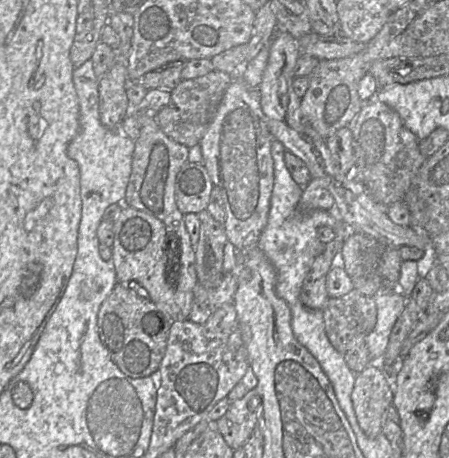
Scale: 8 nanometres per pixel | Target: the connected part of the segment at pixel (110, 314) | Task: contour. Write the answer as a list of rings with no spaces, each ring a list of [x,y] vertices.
[[[119,282],[102,302],[97,316],[102,345],[107,349],[112,362],[131,378],[147,377],[159,369],[172,322],[150,299],[138,296],[127,285]]]

